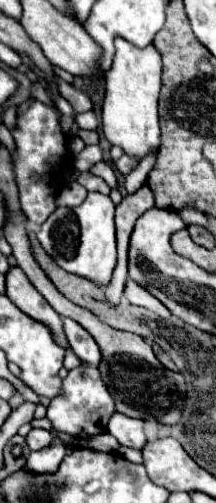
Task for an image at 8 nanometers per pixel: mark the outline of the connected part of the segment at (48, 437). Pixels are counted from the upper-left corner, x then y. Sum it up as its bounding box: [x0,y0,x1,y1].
[26,429,54,451]

